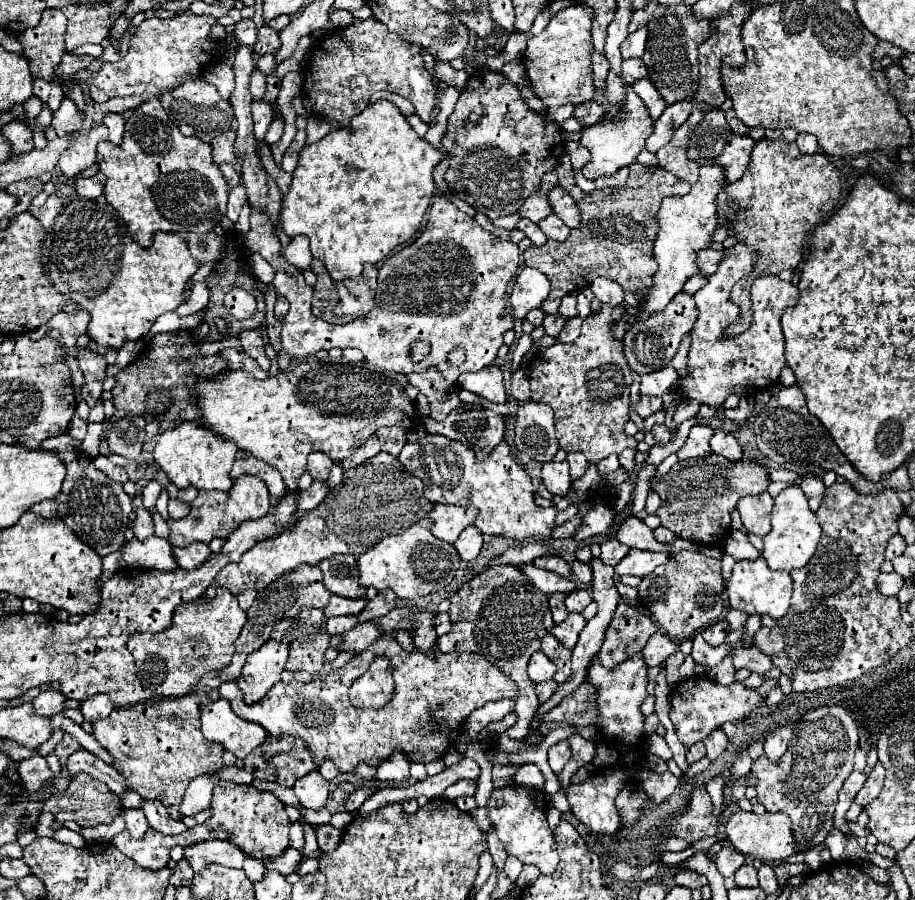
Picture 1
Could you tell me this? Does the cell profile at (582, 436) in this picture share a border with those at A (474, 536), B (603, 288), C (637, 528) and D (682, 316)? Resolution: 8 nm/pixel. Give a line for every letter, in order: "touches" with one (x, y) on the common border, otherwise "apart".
A: apart
B: touches (612, 306)
C: apart
D: touches (625, 356)

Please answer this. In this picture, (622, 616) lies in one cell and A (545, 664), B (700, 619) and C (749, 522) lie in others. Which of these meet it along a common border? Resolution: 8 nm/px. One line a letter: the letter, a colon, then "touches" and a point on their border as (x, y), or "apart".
A: apart
B: touches (655, 621)
C: apart

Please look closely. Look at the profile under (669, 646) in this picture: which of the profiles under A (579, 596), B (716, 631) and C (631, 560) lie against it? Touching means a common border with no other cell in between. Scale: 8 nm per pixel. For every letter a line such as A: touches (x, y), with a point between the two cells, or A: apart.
A: apart
B: apart
C: apart

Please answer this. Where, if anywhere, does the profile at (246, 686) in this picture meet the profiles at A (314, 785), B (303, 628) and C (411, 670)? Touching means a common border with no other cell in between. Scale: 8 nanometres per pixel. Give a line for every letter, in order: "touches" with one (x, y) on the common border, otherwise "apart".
A: apart
B: touches (285, 645)
C: touches (259, 700)

